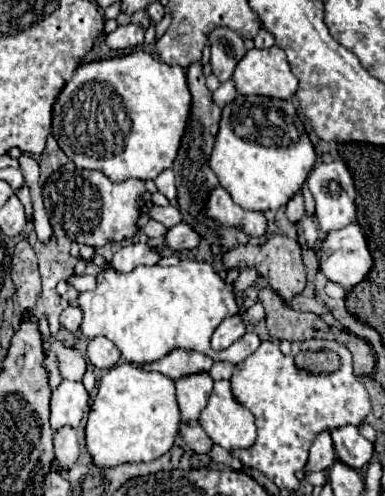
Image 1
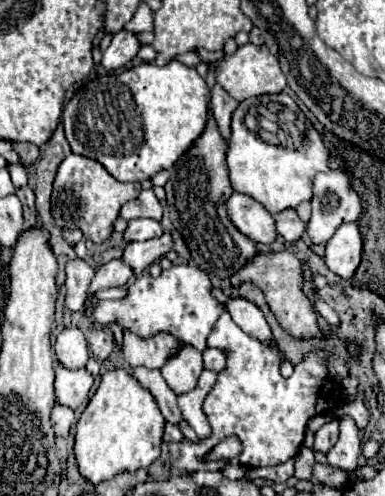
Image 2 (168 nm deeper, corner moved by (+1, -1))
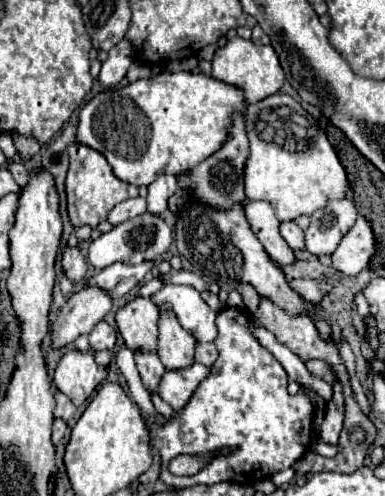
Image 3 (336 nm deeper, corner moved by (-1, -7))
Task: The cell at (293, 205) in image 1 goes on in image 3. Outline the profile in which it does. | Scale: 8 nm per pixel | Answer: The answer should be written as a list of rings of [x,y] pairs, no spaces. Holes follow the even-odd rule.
[[[282,222],[280,224],[280,234],[288,242],[292,250],[304,250],[304,230],[296,222]]]

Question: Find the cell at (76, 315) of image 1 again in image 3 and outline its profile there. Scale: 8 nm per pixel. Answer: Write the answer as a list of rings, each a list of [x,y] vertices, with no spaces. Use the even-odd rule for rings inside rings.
[[[66,244],[64,252],[62,252],[62,268],[64,268],[64,274],[72,282],[80,282],[86,278],[86,260],[76,246]]]

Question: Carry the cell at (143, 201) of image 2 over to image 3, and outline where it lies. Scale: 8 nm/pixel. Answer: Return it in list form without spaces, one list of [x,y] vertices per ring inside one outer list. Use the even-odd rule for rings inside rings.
[[[136,196],[136,198],[128,198],[128,200],[116,204],[114,210],[110,210],[106,220],[110,224],[120,224],[120,222],[132,218],[132,216],[138,216],[140,212],[146,212],[146,198]]]

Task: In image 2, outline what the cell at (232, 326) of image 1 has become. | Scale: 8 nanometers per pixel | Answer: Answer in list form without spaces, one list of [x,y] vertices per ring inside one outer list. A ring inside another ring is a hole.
[[[224,312],[214,324],[207,346],[230,352],[226,358],[226,368],[218,374],[218,382],[204,402],[204,410],[212,426],[212,436],[202,440],[200,444],[192,444],[190,440],[182,444],[170,442],[172,466],[186,472],[222,470],[222,460],[204,460],[204,456],[230,436],[236,436],[242,442],[238,464],[246,468],[276,466],[286,462],[288,458],[294,458],[304,442],[306,424],[312,416],[324,412],[322,394],[328,390],[340,394],[340,388],[332,382],[332,376],[328,372],[330,352],[318,348],[304,354],[302,362],[294,366],[294,374],[290,378],[282,378],[278,350],[246,334],[240,326],[234,324],[228,312]]]

